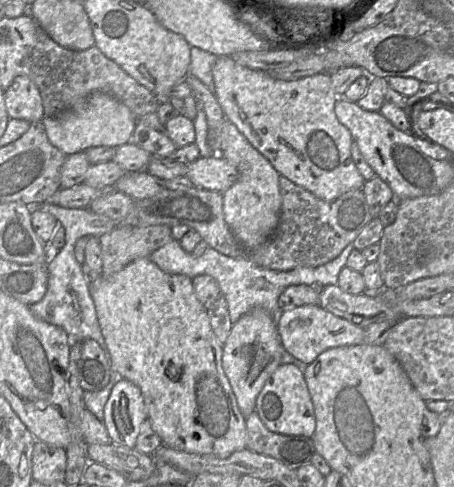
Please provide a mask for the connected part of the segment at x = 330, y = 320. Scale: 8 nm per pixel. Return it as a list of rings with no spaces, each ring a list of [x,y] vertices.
[[[319,304],[303,305],[288,310],[280,308],[277,316],[277,330],[284,349],[306,365],[329,348],[362,343],[364,329],[347,319],[334,315]]]

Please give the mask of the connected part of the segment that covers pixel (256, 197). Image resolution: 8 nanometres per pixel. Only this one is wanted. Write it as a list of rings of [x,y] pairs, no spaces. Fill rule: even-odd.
[[[229,120],[222,127],[222,151],[219,155],[238,171],[237,181],[222,193],[225,222],[244,250],[252,250],[263,244],[278,225],[282,205],[280,174]]]

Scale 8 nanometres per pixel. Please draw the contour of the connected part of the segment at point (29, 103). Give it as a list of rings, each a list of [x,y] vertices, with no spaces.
[[[28,76],[14,78],[4,92],[4,101],[9,119],[23,119],[32,123],[44,118],[39,89]]]

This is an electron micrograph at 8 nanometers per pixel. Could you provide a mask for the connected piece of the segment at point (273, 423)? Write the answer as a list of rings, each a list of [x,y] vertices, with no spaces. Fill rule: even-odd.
[[[281,363],[259,392],[256,398],[255,411],[264,426],[272,432],[312,437],[316,420],[303,368],[293,363]]]

